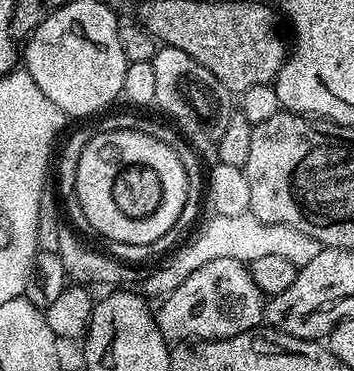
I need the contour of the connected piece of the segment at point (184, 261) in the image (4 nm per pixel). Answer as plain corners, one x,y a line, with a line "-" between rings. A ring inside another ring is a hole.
215,212
215,215
203,227
201,226
198,227
198,230
200,229
199,235
188,246
181,247
182,245
180,245
178,248
172,249
160,261
164,262
148,278
146,275
142,279
141,290
148,299
154,300
155,297
158,299
160,296
173,293
189,275
197,272
197,268
201,268
213,260
228,258
229,260
250,264
261,256
282,256
284,260
289,260
289,264
298,268
309,264
309,260
317,257
317,252
325,249
320,242
313,240
313,236
309,236
289,224
262,222
257,220
257,216
253,216
250,212
241,214

